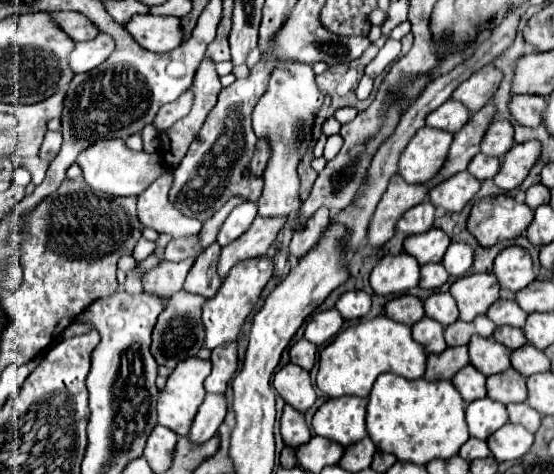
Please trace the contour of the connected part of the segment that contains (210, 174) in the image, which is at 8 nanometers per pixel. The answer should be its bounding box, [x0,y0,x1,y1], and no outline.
[169,62,275,222]

